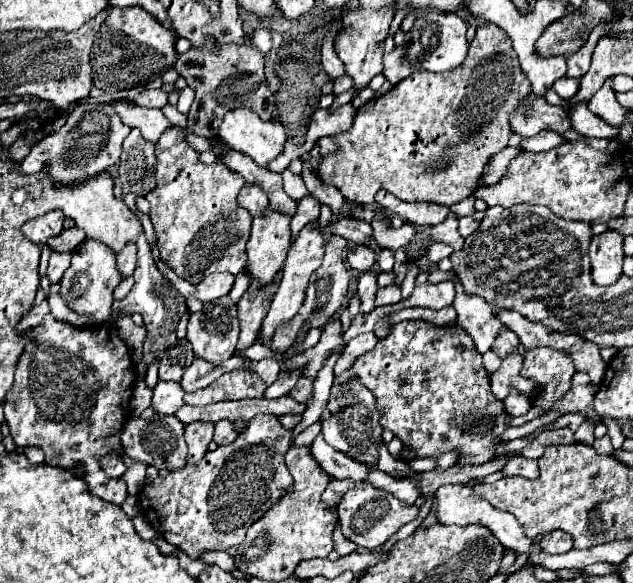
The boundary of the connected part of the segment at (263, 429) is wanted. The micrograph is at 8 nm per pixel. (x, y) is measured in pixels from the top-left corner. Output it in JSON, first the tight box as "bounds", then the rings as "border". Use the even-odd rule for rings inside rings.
{"bounds":[139,415,293,559],"border":[[[257,415],[231,445],[217,447],[215,451],[207,453],[199,465],[171,471],[165,479],[157,477],[155,481],[147,483],[139,491],[139,507],[153,529],[159,531],[167,543],[185,551],[191,559],[197,559],[201,551],[227,551],[229,547],[237,547],[243,543],[247,527],[259,521],[261,515],[265,515],[277,503],[277,499],[283,499],[283,495],[287,495],[291,489],[293,477],[285,467],[285,453],[289,451],[291,443],[293,429],[285,429],[277,415]]]}

